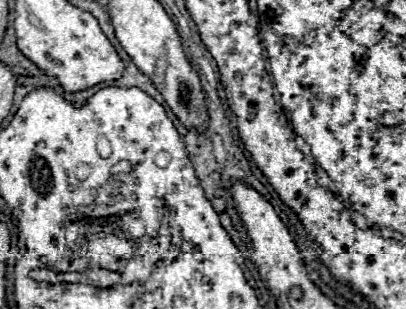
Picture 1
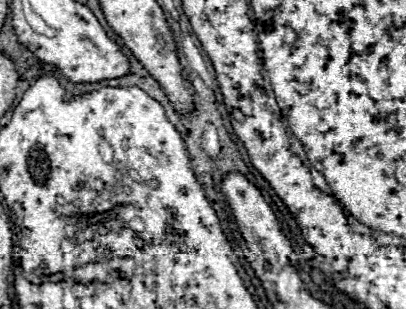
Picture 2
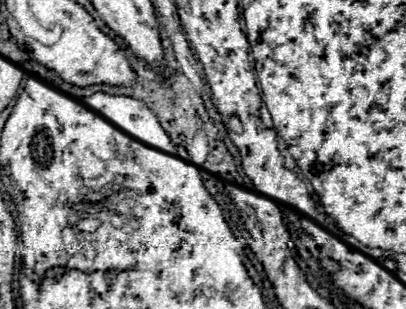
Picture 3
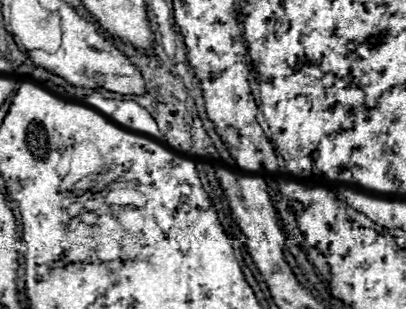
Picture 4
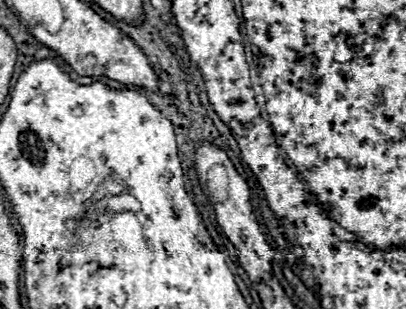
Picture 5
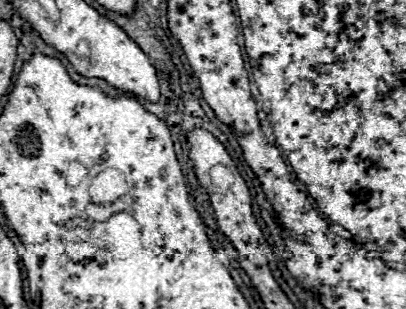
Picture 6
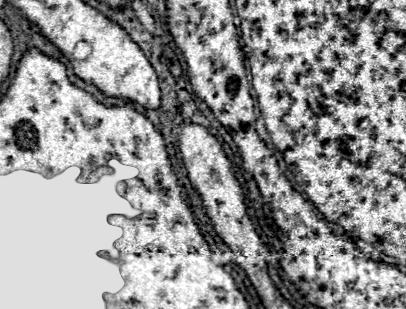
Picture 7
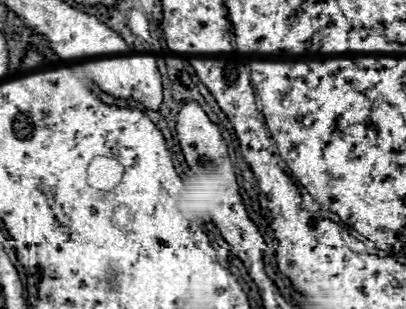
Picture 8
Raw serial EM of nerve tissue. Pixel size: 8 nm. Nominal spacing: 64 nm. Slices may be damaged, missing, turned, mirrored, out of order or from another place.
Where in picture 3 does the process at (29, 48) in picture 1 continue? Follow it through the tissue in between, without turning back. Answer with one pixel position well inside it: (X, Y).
(84, 55)

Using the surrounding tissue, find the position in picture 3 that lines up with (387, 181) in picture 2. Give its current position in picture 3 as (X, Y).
(383, 188)

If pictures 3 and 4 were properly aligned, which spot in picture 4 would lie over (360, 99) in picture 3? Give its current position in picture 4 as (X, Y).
(362, 99)

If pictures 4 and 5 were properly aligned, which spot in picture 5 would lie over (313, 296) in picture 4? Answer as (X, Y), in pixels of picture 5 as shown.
(307, 307)

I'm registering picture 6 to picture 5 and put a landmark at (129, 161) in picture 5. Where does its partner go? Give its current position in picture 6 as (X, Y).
(129, 162)

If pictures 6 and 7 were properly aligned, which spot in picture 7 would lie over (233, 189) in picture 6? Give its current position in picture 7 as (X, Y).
(231, 192)

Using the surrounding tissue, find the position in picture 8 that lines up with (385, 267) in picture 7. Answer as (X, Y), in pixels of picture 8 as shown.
(382, 256)

